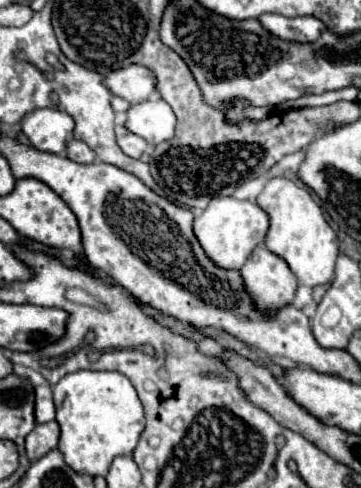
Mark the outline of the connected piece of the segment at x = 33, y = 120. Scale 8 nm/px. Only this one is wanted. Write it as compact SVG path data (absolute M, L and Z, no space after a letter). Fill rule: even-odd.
M36 109L30 111L22 117L20 121L20 135L28 139L28 143L32 147L36 147L38 151L46 151L46 153L64 153L66 141L72 137L72 117L64 115L64 111L58 109Z

